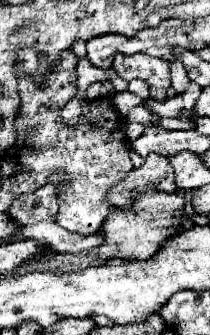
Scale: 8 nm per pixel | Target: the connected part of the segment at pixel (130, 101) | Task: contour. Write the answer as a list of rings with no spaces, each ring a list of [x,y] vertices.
[[[129,91],[115,93],[113,101],[116,112],[122,114],[122,116],[126,116],[130,110],[137,105],[145,106],[143,98],[135,94],[131,94]]]

